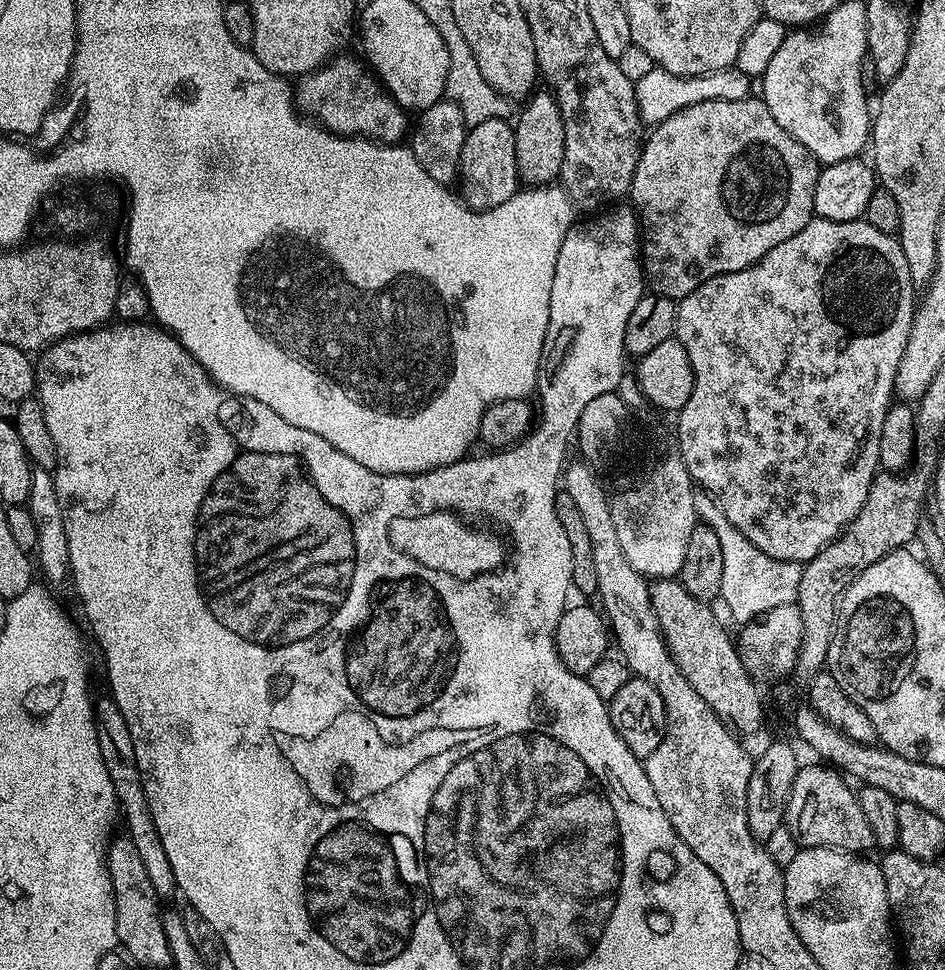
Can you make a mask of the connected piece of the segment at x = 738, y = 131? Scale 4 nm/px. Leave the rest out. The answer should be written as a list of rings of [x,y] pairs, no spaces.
[[[749,98],[738,102],[726,102],[725,100],[711,100],[710,102],[698,102],[670,114],[670,118],[661,120],[659,124],[647,133],[643,141],[638,166],[634,170],[632,179],[632,191],[630,193],[630,204],[636,213],[638,221],[638,240],[642,245],[642,267],[647,283],[651,291],[658,296],[665,296],[674,301],[681,301],[689,296],[698,285],[714,278],[718,274],[726,274],[734,270],[742,270],[754,262],[758,262],[778,242],[786,242],[786,238],[794,238],[802,226],[806,226],[814,219],[814,186],[818,186],[818,174],[821,163],[815,156],[802,146],[778,122],[774,122],[774,114],[764,104],[763,99]]]

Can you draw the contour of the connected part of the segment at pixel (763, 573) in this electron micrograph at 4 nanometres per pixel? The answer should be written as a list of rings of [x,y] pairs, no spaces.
[[[697,487],[694,494],[694,510],[699,523],[706,524],[718,534],[718,543],[722,545],[722,590],[719,599],[724,600],[728,612],[739,622],[757,619],[774,610],[774,606],[786,606],[796,603],[798,582],[802,582],[804,565],[798,562],[786,562],[762,554],[758,546],[749,542],[739,530],[726,518],[722,506],[707,492]]]

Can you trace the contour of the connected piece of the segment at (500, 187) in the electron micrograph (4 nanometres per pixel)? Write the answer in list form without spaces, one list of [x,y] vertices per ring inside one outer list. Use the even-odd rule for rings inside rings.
[[[490,118],[490,122],[469,127],[468,137],[462,142],[458,165],[459,195],[469,208],[485,212],[487,208],[502,206],[502,202],[506,202],[506,198],[510,198],[518,190],[515,133],[515,127],[508,120],[498,118]]]

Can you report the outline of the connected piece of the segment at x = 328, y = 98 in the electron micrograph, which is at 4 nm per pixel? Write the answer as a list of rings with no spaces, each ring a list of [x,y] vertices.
[[[337,55],[316,71],[299,77],[294,88],[297,109],[337,136],[363,136],[382,144],[401,143],[410,128],[405,109],[359,59],[356,61],[354,57],[344,55]]]

